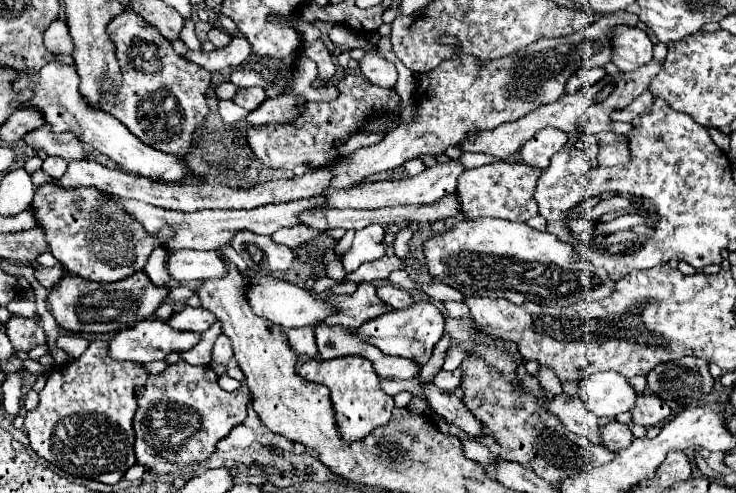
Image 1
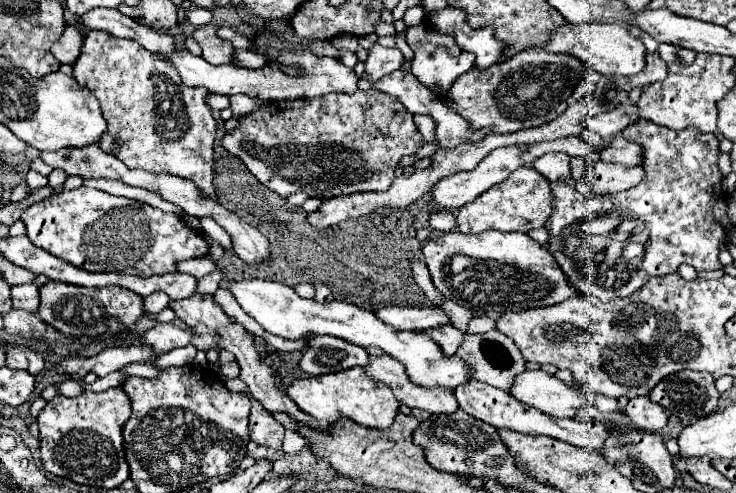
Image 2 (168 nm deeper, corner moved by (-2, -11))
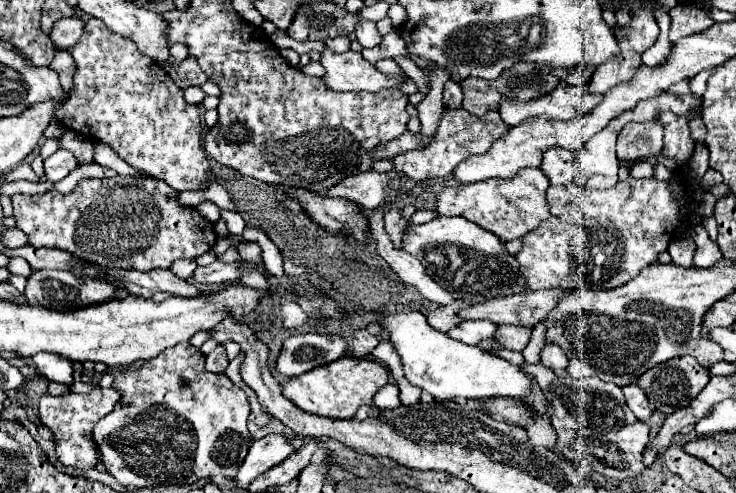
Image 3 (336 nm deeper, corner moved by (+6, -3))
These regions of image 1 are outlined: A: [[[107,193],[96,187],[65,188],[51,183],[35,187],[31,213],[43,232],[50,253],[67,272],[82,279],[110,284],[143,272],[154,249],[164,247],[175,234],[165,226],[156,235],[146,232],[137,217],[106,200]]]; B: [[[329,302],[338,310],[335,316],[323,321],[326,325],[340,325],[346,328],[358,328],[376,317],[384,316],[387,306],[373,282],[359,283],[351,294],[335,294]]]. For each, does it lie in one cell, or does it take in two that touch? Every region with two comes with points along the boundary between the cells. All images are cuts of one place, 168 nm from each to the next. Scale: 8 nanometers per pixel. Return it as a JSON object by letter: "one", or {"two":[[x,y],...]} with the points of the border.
{"A":"one","B":"one"}

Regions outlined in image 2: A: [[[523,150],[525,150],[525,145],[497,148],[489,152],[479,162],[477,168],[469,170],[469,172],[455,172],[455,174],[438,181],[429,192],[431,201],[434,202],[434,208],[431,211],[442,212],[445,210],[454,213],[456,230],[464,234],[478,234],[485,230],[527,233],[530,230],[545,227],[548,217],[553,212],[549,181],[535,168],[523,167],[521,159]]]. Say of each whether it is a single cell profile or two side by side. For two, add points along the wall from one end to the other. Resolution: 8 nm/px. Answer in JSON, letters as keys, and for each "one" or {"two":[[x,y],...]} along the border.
{"A":{"two":[[522,167],[518,167],[505,179],[492,185],[472,201],[465,203],[454,213]]}}

